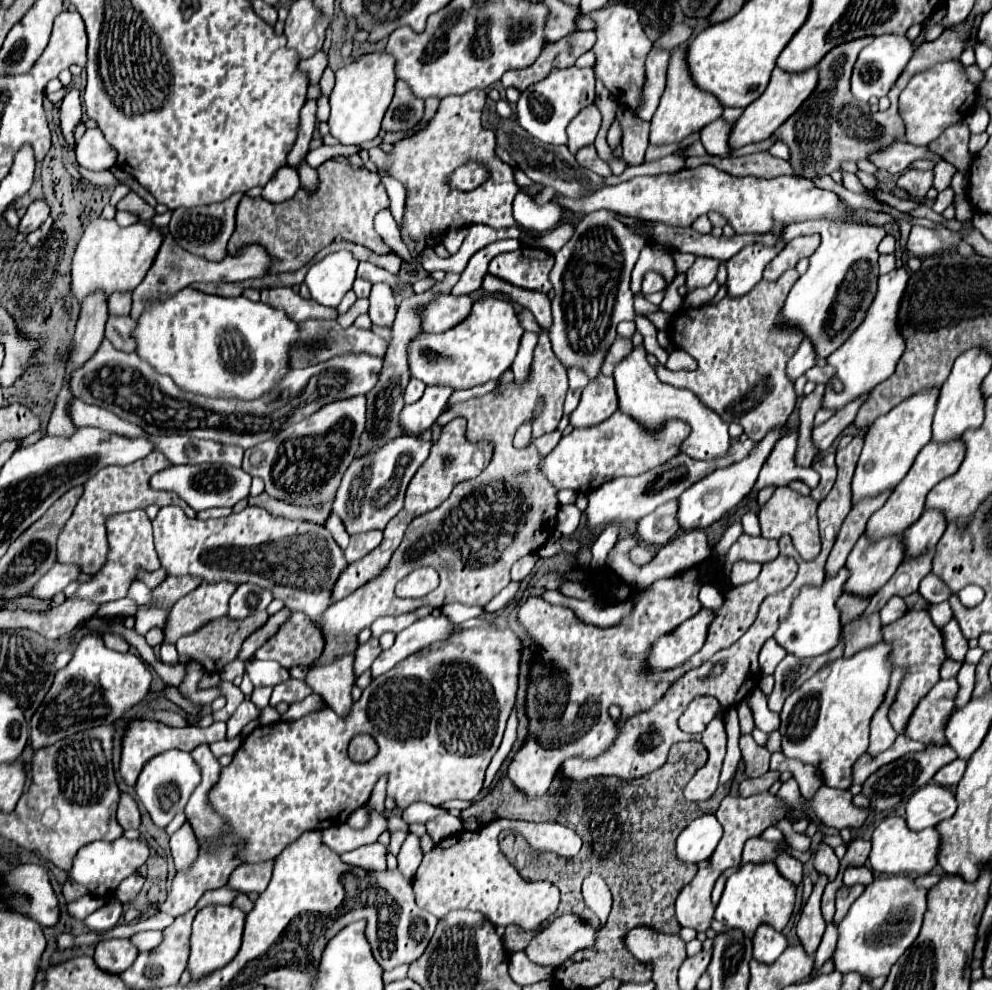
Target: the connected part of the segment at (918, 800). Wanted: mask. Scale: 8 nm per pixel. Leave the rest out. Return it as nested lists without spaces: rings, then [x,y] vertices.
[[[928,783],[910,797],[906,805],[906,823],[912,831],[922,831],[926,827],[934,827],[942,819],[948,819],[954,811],[954,793],[936,783]]]

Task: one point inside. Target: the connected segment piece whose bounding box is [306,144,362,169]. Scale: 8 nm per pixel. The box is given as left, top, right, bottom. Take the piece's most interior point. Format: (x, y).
(315, 157)

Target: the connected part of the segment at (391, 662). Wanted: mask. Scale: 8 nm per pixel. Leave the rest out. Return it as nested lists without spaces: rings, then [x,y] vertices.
[[[430,613],[422,619],[418,619],[416,623],[412,623],[404,631],[400,631],[396,635],[394,645],[388,651],[382,651],[380,657],[372,663],[372,677],[378,677],[386,671],[390,671],[396,663],[406,659],[408,655],[412,655],[436,641],[448,639],[448,635],[454,635],[460,629],[462,627],[458,623],[454,623],[450,617],[446,617],[444,613],[438,613],[438,615]]]

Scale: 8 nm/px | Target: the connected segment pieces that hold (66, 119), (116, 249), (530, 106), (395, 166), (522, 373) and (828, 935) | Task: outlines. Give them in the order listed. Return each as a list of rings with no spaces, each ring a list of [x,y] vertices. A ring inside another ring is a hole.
[[[70,89],[70,93],[62,99],[62,133],[66,137],[66,141],[70,143],[72,148],[75,147],[75,140],[72,137],[74,127],[80,123],[82,119],[82,105],[80,105],[80,91],[78,89]]]
[[[102,217],[94,219],[78,247],[72,259],[72,281],[70,281],[70,291],[76,297],[78,303],[82,303],[88,295],[102,291],[106,297],[112,293],[126,293],[132,291],[146,275],[146,271],[150,269],[158,249],[162,243],[162,233],[152,227],[146,225],[142,221],[130,225],[130,227],[120,227],[114,219],[106,221]]]
[[[566,67],[566,69],[552,69],[548,77],[540,83],[532,83],[526,91],[520,93],[520,99],[516,103],[516,115],[520,125],[536,139],[552,145],[566,143],[566,127],[572,117],[578,115],[580,109],[588,107],[596,99],[596,79],[592,69],[578,69],[578,67]]]
[[[472,89],[464,95],[450,95],[450,97],[444,97],[440,101],[440,107],[436,111],[436,115],[426,123],[424,129],[420,129],[418,133],[410,135],[410,137],[404,137],[402,141],[394,143],[394,149],[392,153],[384,153],[380,147],[372,147],[370,149],[370,159],[386,169],[386,173],[398,181],[404,183],[406,191],[408,191],[408,199],[406,199],[406,213],[402,217],[402,221],[398,223],[402,227],[402,231],[406,231],[406,235],[410,235],[412,239],[418,239],[420,235],[444,235],[450,231],[458,231],[462,227],[468,227],[468,225],[474,225],[474,223],[486,223],[490,227],[510,227],[510,225],[516,225],[514,217],[512,217],[512,199],[514,195],[518,193],[518,187],[516,187],[516,181],[514,181],[514,175],[512,175],[512,167],[508,163],[504,163],[498,155],[496,155],[496,139],[494,139],[494,131],[490,129],[484,129],[482,127],[482,121],[480,121],[480,115],[482,115],[482,107],[486,103],[486,91],[478,91],[478,89]],[[466,163],[480,163],[486,171],[488,171],[488,179],[472,189],[472,191],[460,191],[460,189],[454,189],[450,187],[450,175],[460,167],[460,165],[466,165]]]
[[[526,331],[522,335],[520,349],[518,349],[518,355],[516,355],[514,365],[512,365],[512,369],[514,369],[514,381],[518,385],[522,384],[529,374],[534,347],[536,347],[536,339],[538,339],[538,335],[532,333],[532,331]]]
[[[830,921],[826,925],[826,931],[824,931],[824,937],[822,937],[822,943],[816,951],[816,967],[822,965],[826,959],[830,959],[832,951],[836,949],[836,939],[838,939],[838,925],[834,921]]]

